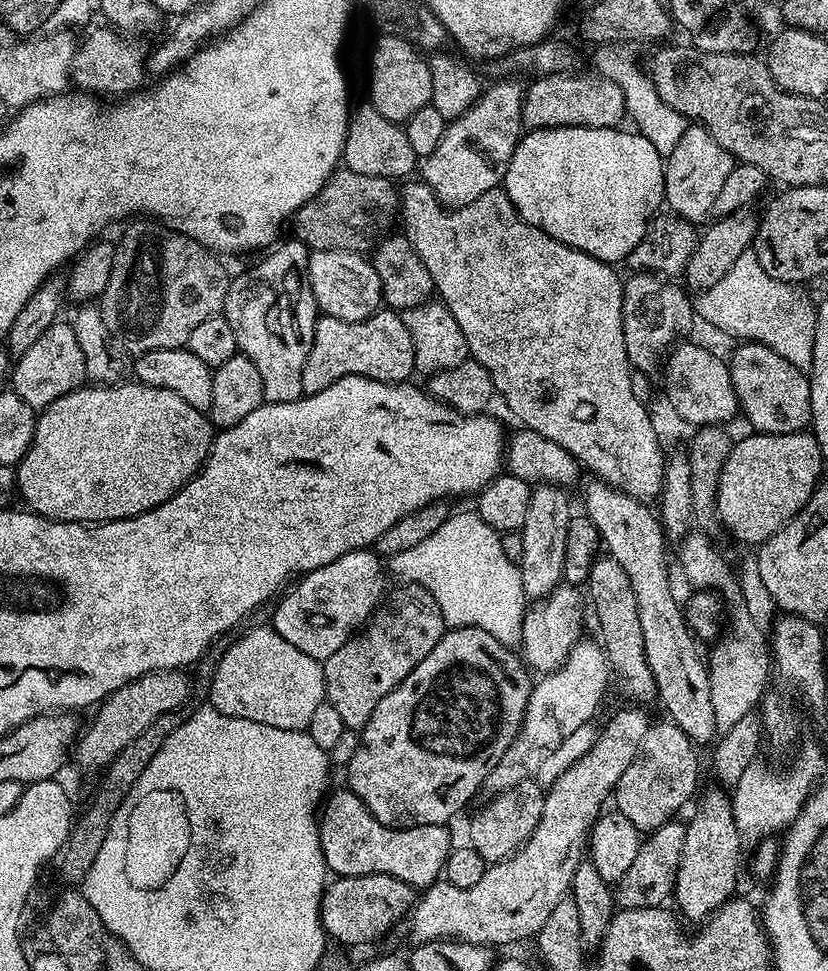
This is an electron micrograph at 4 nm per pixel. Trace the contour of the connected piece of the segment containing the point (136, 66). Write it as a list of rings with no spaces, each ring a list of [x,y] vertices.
[[[111,26],[103,27],[94,29],[84,41],[82,39],[79,41],[76,52],[72,55],[72,74],[70,80],[81,93],[99,94],[101,97],[112,96],[104,98],[120,98],[125,94],[131,94],[137,91],[143,85],[140,83],[143,82],[144,76],[146,77],[146,61],[150,48],[149,45],[144,45],[140,41],[140,38],[133,38],[128,34],[121,34]]]

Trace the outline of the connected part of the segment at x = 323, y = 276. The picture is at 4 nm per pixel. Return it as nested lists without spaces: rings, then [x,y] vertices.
[[[312,252],[308,258],[308,281],[316,299],[316,307],[325,316],[358,322],[372,316],[381,307],[380,279],[371,259],[359,252]]]

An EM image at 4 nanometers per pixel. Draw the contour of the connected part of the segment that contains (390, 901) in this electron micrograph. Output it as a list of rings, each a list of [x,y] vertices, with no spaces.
[[[362,874],[361,876],[341,876],[333,879],[325,887],[324,896],[320,900],[320,921],[325,933],[344,944],[368,944],[371,940],[380,940],[396,923],[403,921],[412,910],[418,899],[414,889],[394,878],[390,874]]]

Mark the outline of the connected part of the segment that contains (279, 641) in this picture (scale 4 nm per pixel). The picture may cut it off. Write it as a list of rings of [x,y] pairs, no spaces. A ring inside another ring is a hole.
[[[252,626],[245,636],[235,637],[216,663],[212,684],[206,696],[212,700],[211,707],[234,718],[246,718],[250,722],[262,722],[262,726],[278,726],[278,730],[305,731],[314,715],[314,709],[325,703],[324,670],[321,661],[304,654],[290,642],[286,642],[272,626]]]

